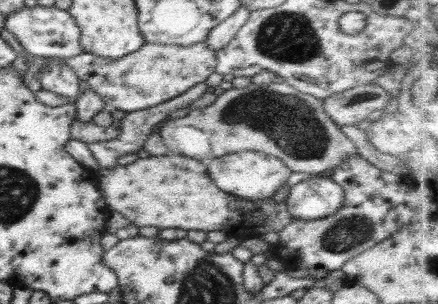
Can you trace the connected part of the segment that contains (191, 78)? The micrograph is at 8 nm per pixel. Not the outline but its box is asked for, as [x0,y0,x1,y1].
[62,41,216,112]

